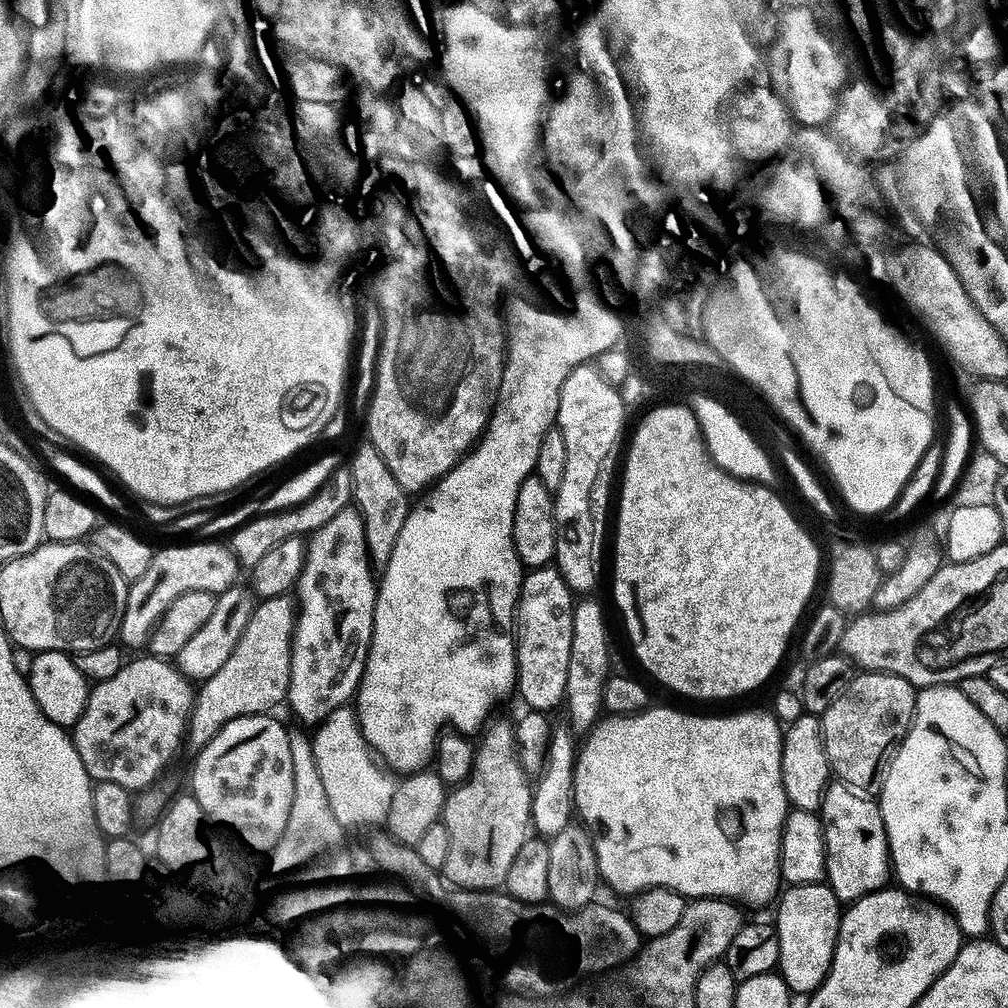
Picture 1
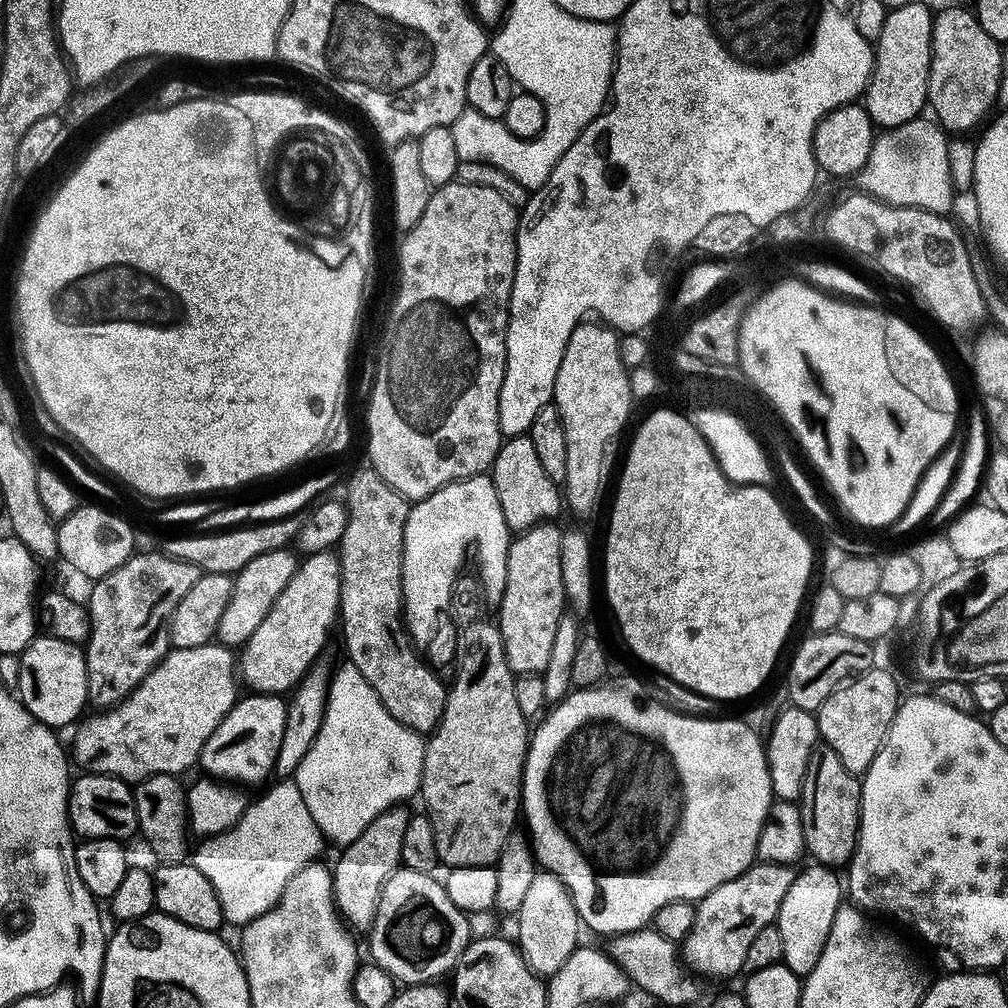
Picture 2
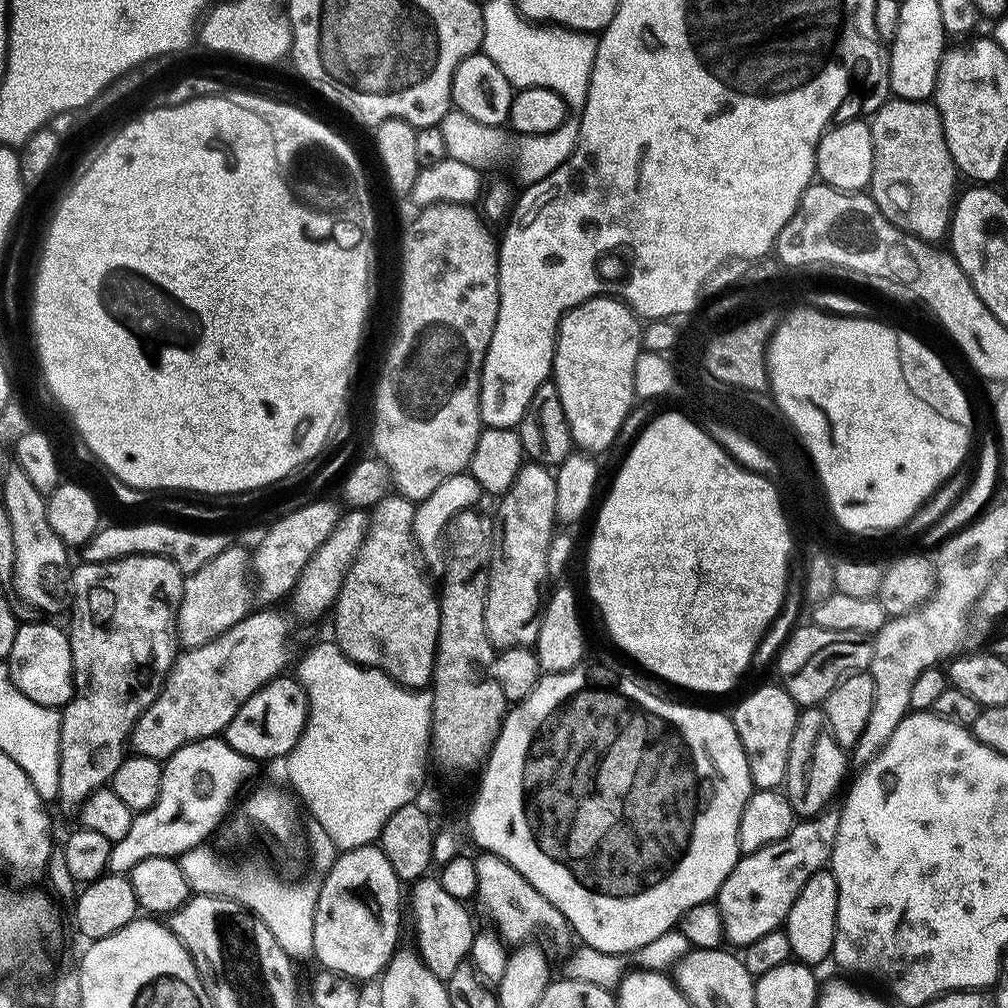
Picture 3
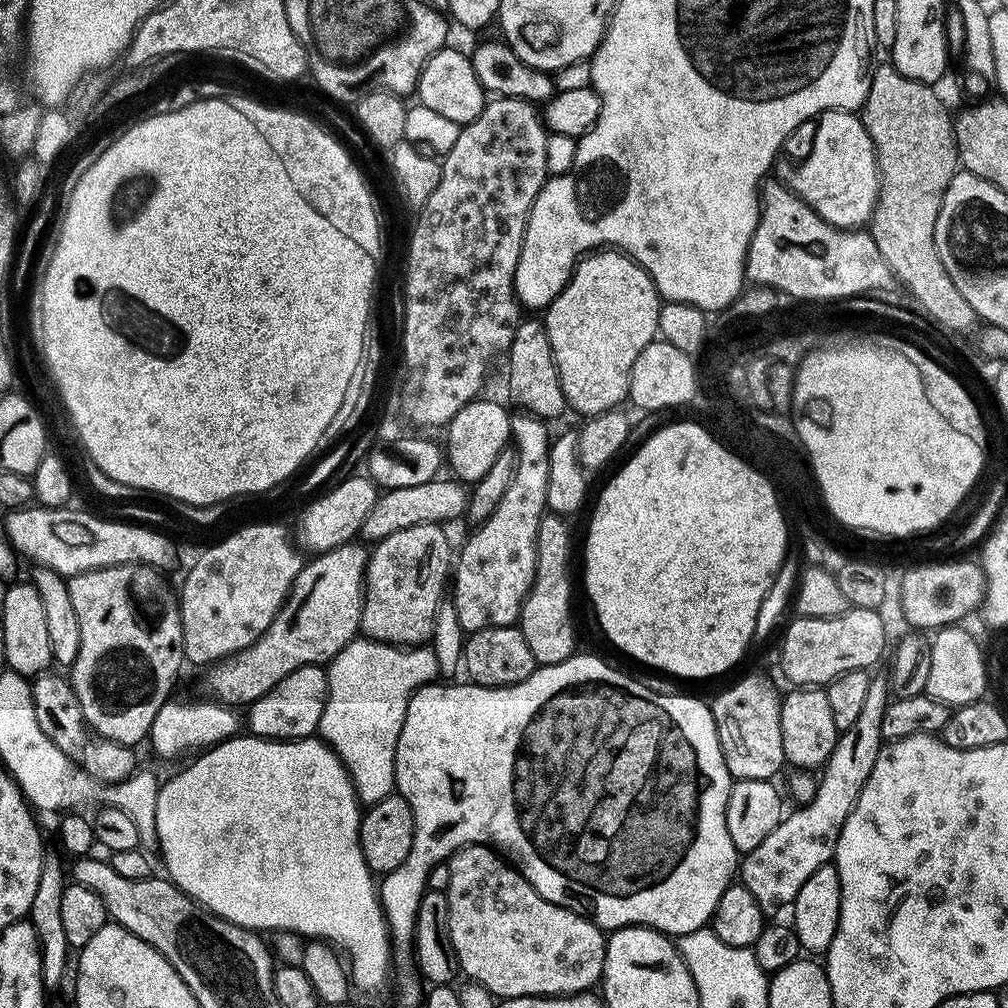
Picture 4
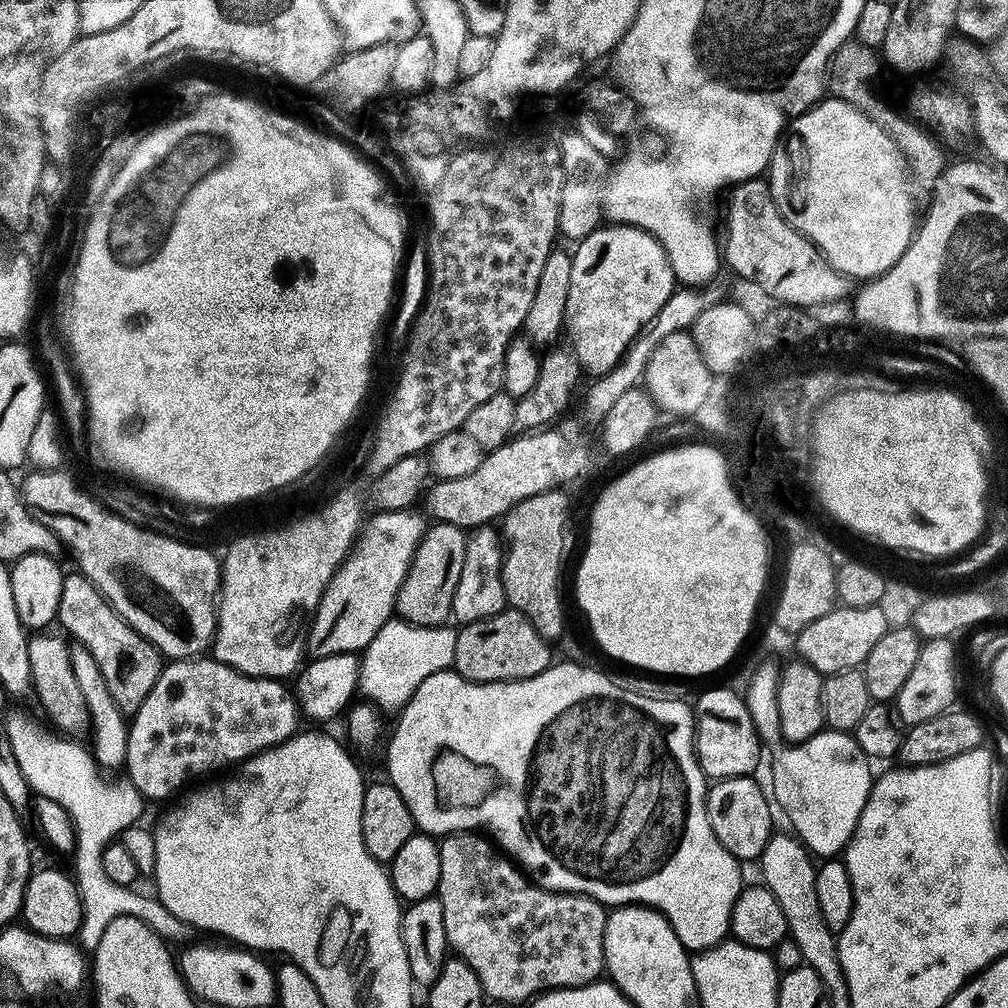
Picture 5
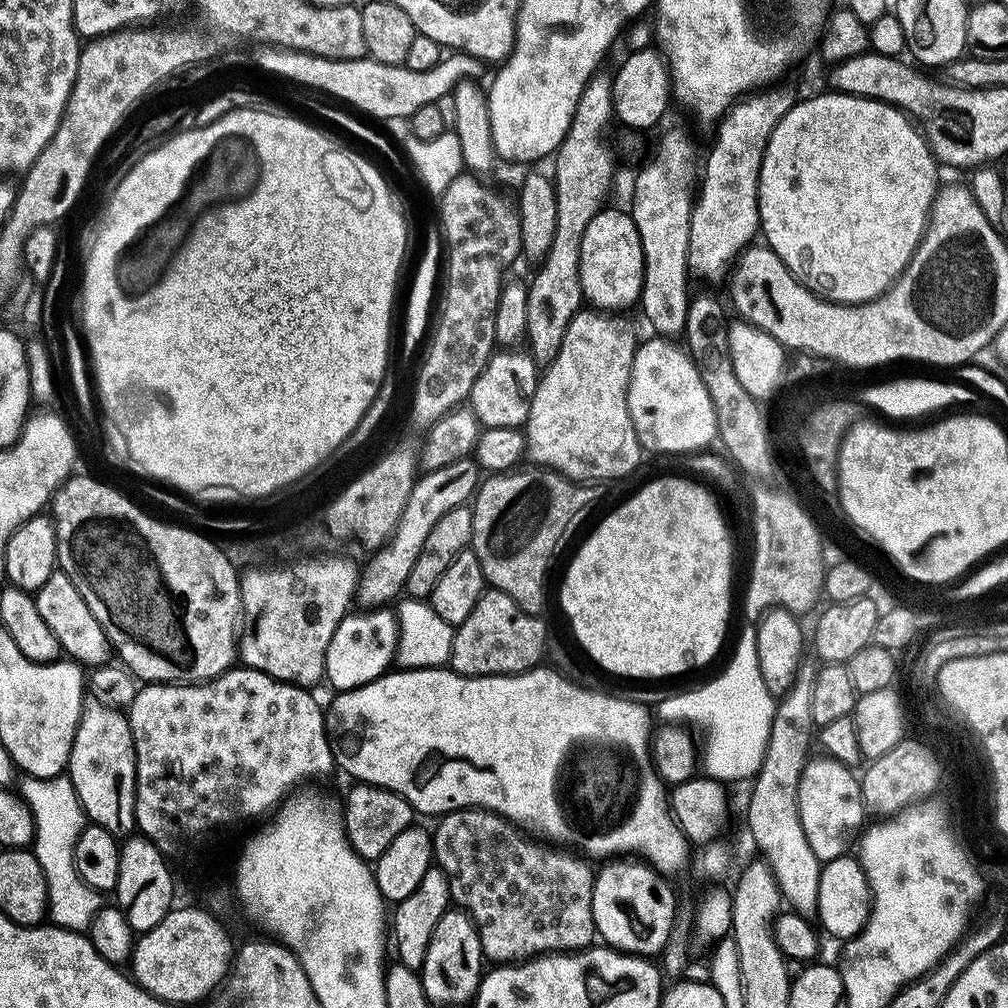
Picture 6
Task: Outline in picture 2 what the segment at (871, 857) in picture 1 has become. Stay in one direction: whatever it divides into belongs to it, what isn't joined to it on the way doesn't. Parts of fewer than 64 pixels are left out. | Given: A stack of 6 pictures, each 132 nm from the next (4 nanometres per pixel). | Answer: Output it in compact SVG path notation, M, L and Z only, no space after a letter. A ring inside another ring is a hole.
M826 746L817 747L810 758L804 793L800 795L798 807L802 814L802 826L806 830L807 855L813 856L817 865L833 870L847 869L860 837L861 777L850 774L834 750Z

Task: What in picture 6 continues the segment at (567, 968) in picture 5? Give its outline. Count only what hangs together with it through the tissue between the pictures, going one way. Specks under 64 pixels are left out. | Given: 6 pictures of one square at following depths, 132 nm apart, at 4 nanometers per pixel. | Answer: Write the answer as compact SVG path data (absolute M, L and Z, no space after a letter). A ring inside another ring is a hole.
M478 808L452 812L437 824L440 825L434 828L435 863L448 875L452 904L467 912L476 923L485 961L496 966L523 964L537 956L575 954L597 943L594 922L596 872L587 859L564 850L553 850L525 834L511 820Z

